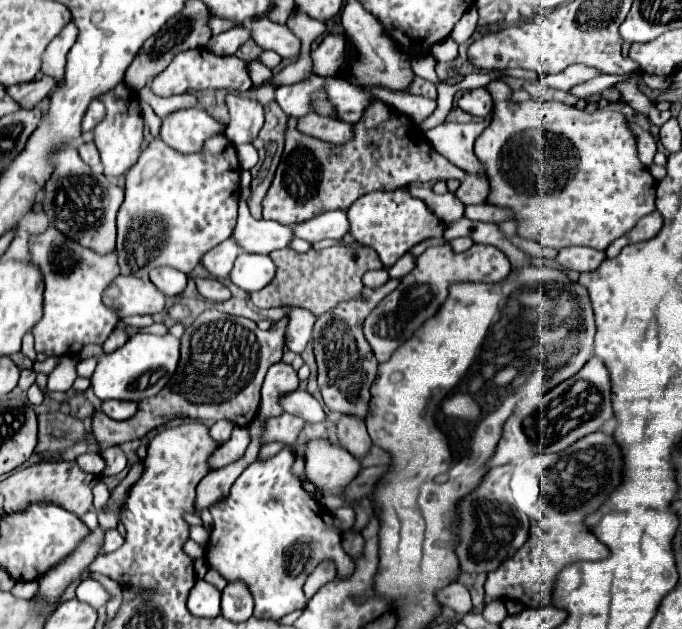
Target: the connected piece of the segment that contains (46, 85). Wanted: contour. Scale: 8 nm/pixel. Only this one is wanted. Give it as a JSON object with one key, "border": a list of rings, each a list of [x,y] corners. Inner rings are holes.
{"border":[[[41,76],[33,82],[27,84],[15,84],[11,88],[7,88],[7,94],[19,102],[23,108],[31,108],[35,104],[39,104],[43,98],[47,98],[47,94],[55,88],[55,80],[51,76]]]}

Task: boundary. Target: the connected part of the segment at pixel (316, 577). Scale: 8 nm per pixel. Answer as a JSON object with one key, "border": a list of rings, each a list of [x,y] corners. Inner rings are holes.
{"border":[[[321,562],[317,568],[315,568],[315,572],[307,578],[307,582],[305,582],[305,596],[307,598],[311,598],[313,594],[315,594],[315,590],[319,590],[321,586],[325,586],[327,582],[331,582],[333,578],[335,578],[335,566],[333,566],[333,562]]]}

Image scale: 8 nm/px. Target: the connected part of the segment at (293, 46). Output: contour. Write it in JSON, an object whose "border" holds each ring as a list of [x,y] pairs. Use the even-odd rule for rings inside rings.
{"border":[[[257,18],[251,22],[255,28],[255,42],[259,42],[265,50],[277,52],[281,58],[297,58],[301,52],[301,40],[285,26],[271,22],[269,18]]]}

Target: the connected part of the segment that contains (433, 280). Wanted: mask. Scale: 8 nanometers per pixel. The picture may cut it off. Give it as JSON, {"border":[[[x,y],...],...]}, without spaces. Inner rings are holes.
{"border":[[[445,242],[441,246],[429,246],[419,258],[415,268],[401,278],[401,284],[387,298],[379,302],[379,306],[367,316],[363,324],[363,332],[371,350],[379,362],[387,362],[391,354],[407,342],[417,328],[425,324],[431,316],[437,314],[439,306],[449,296],[449,286],[457,282],[501,282],[509,276],[511,264],[503,256],[503,252],[495,246],[473,244],[467,252],[453,252],[451,244]]]}

